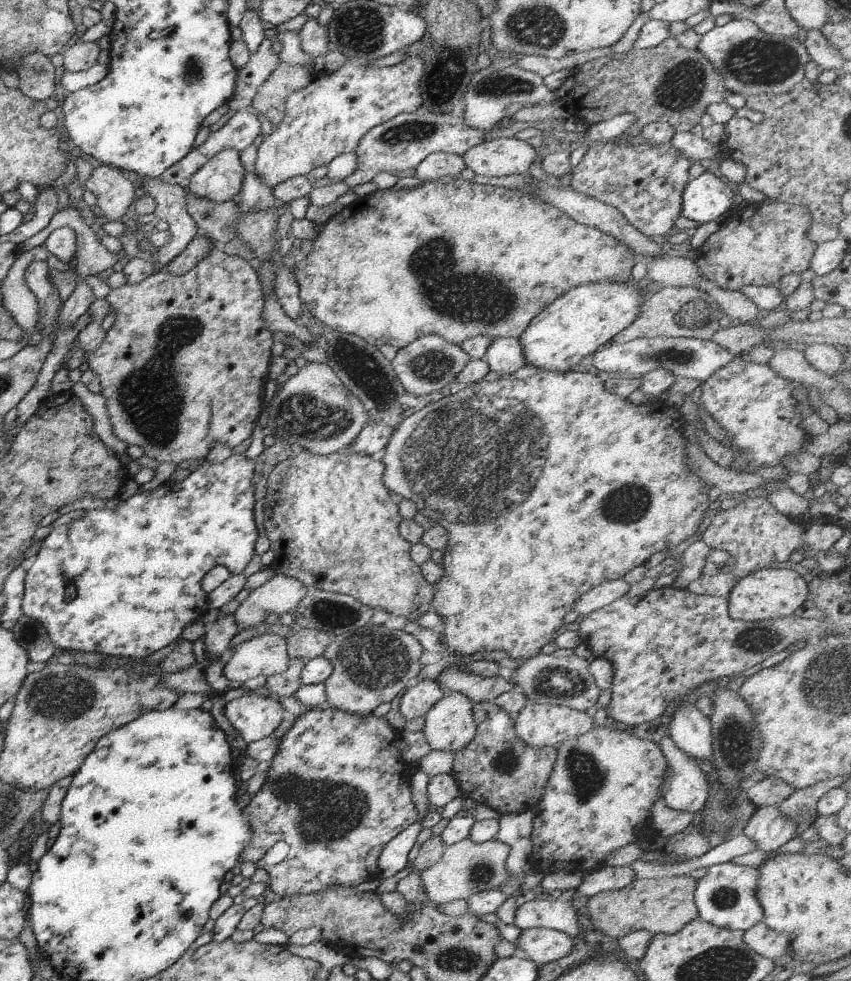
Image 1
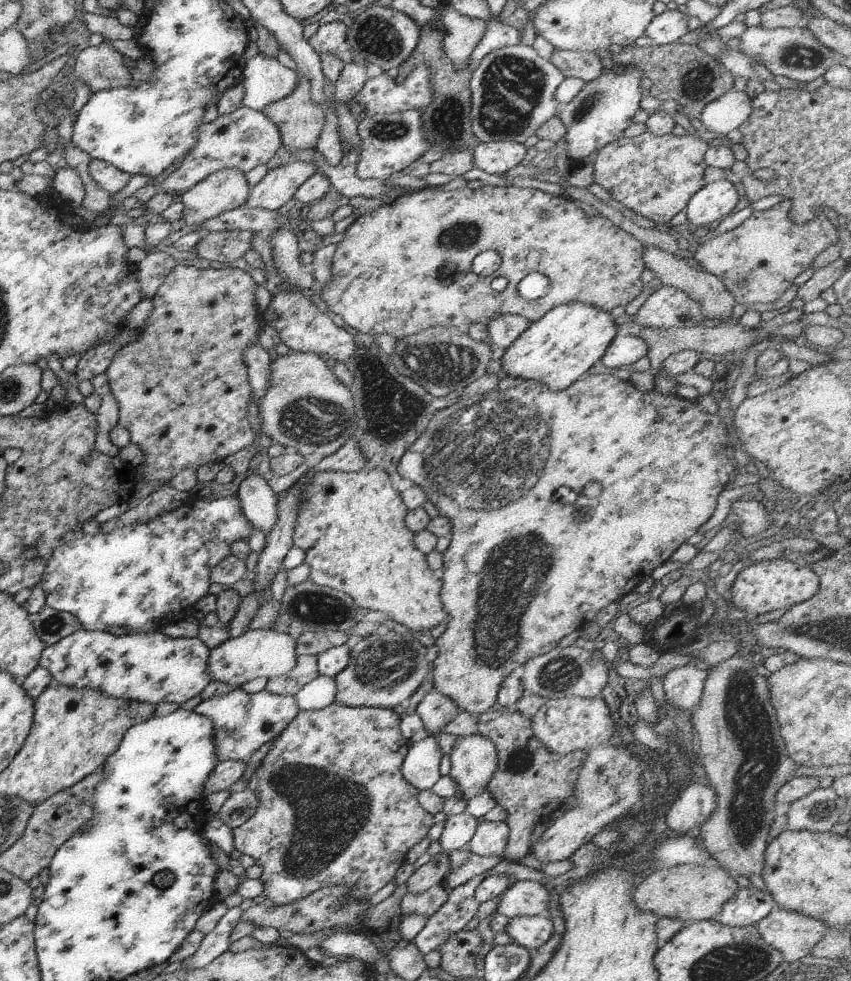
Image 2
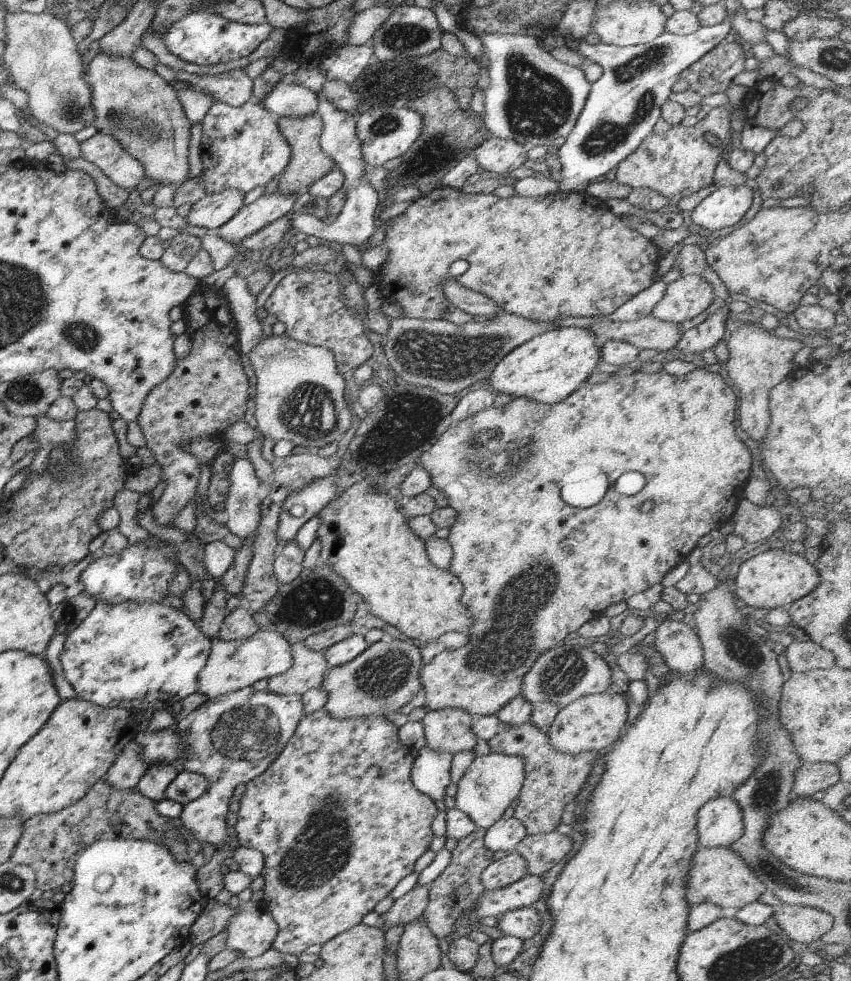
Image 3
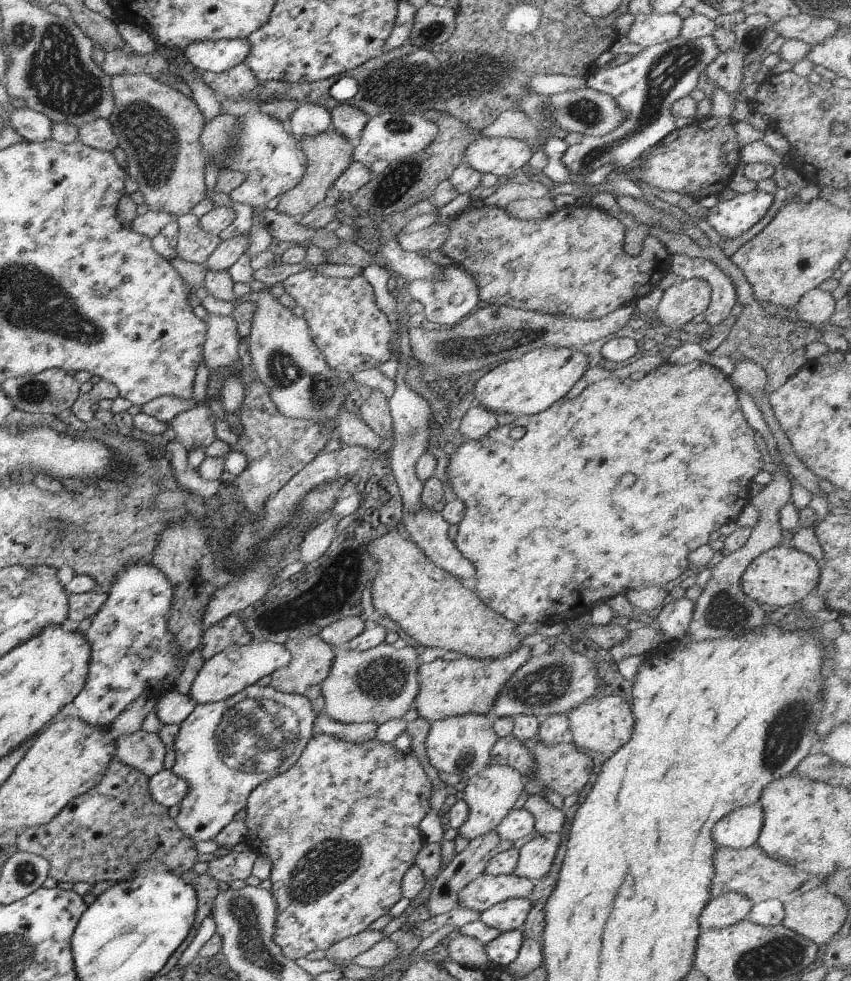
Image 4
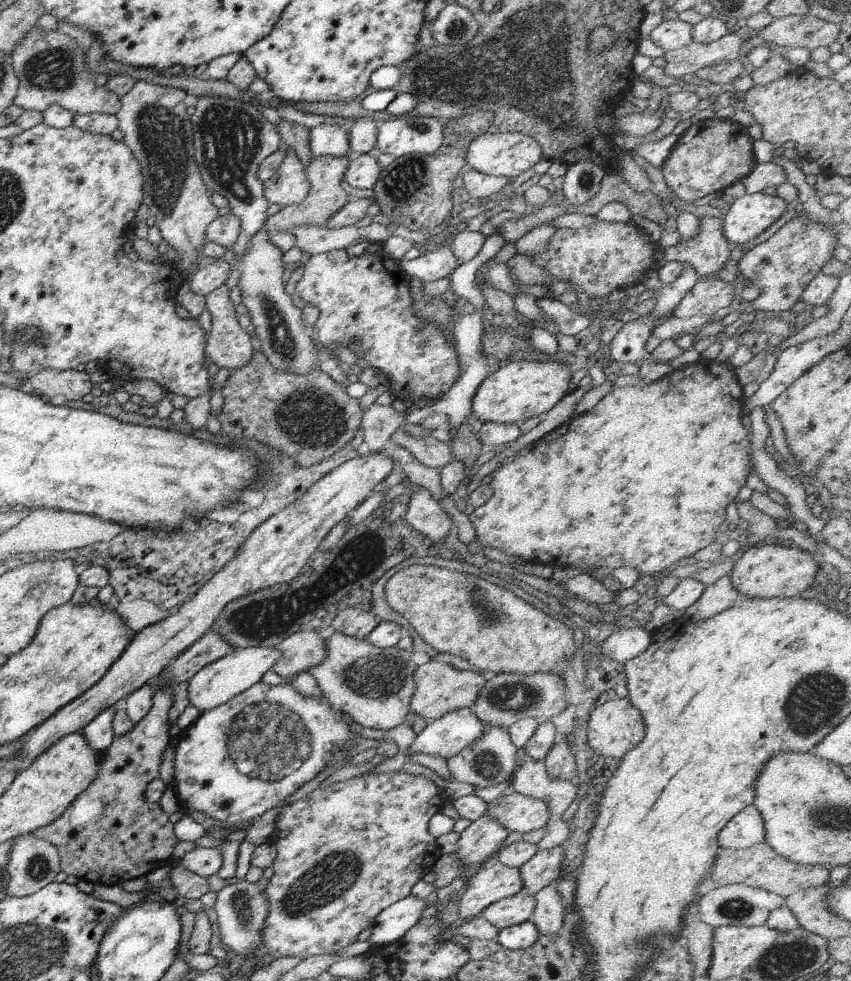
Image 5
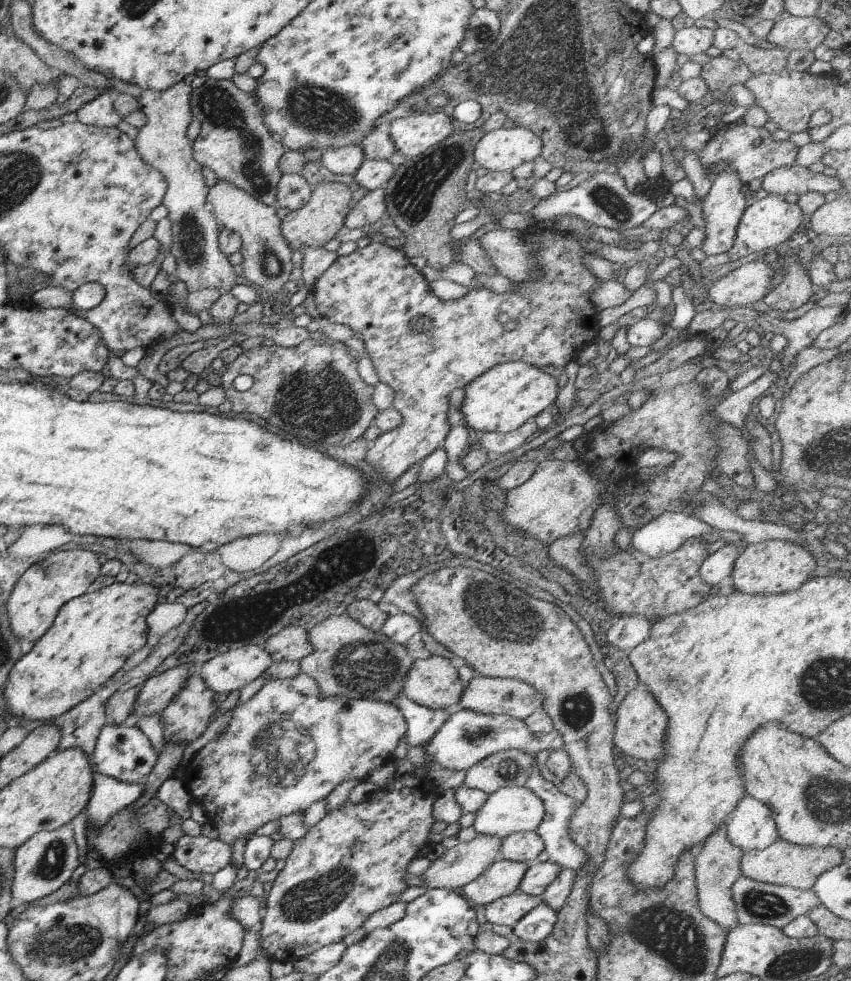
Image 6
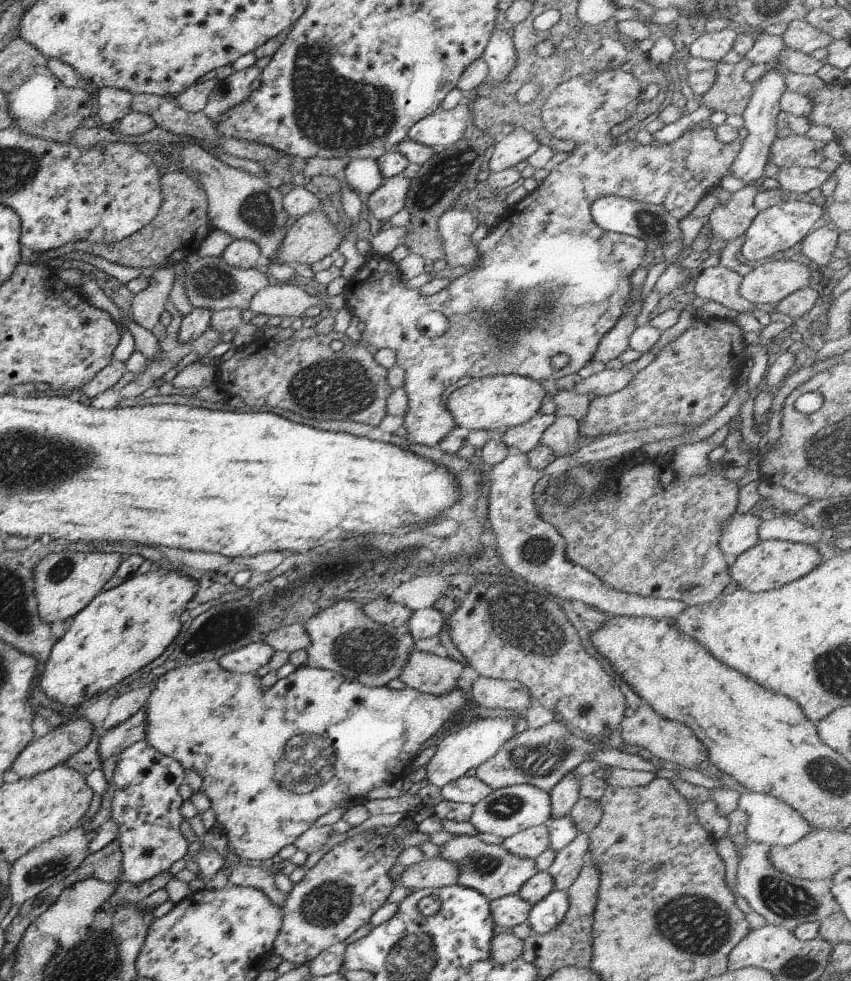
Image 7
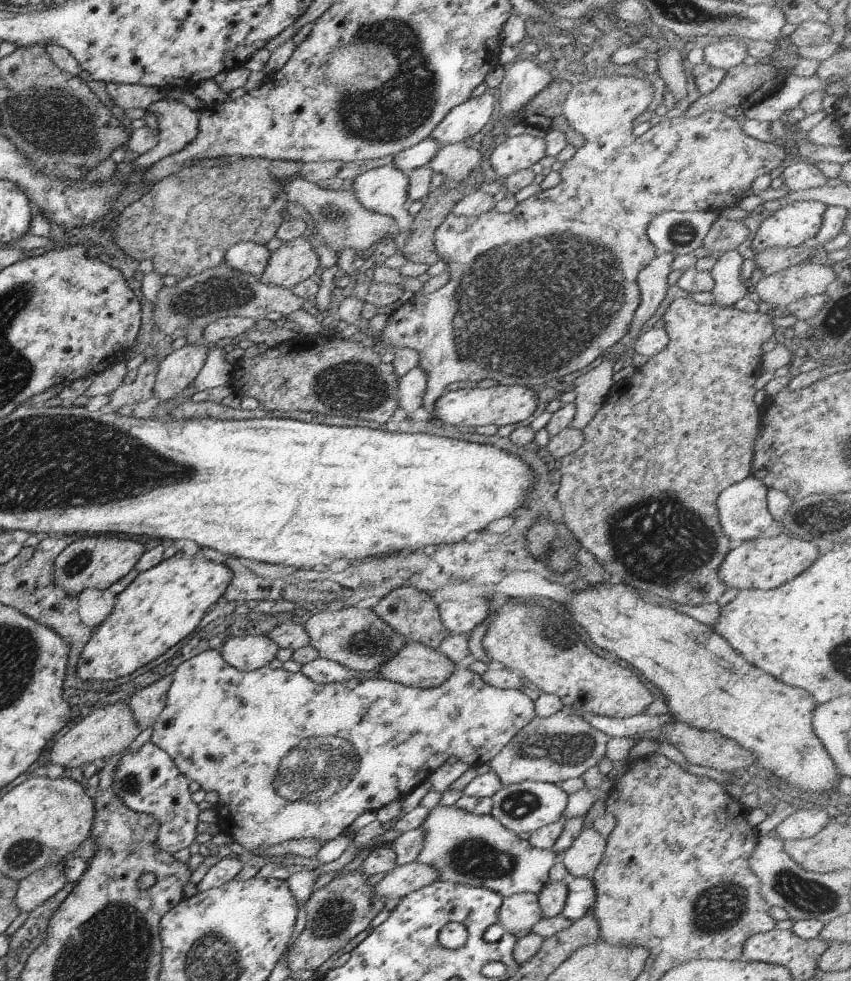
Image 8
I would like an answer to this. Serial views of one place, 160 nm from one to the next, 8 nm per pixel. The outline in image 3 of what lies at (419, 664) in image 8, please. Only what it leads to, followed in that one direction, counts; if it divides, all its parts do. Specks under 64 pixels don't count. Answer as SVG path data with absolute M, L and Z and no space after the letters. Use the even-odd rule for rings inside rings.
M696 363L683 376L673 376L661 370L653 374L633 373L609 379L601 384L588 384L585 381L569 396L553 405L540 404L529 398L513 397L513 400L502 408L486 407L485 410L479 410L477 414L465 420L452 422L433 446L419 456L418 466L429 474L430 485L443 493L447 506L453 508L456 514L454 524L449 528L449 535L446 538L452 549L448 570L461 584L459 602L469 612L473 626L466 633L467 644L455 650L445 649L431 662L421 666L419 681L425 696L423 707L426 711L453 708L463 710L473 717L497 714L509 700L520 694L521 678L543 652L561 644L565 636L576 632L580 626L602 614L607 607L625 601L630 596L661 582L669 570L686 560L688 555L702 544L711 530L725 525L732 519L742 504L741 497L744 496L744 486L749 477L749 462L752 461L747 448L735 435L735 426L733 426L735 401L731 386L719 374L705 372L702 365ZM631 470L637 470L639 474L645 476L645 486L633 496L619 496L613 490L613 486L609 486L601 502L585 510L571 508L559 498L559 486L563 486L563 480L577 482L583 478L605 474L608 482L608 476L617 478L619 474ZM647 498L655 502L655 508L649 514L641 514L639 506ZM538 590L549 590L549 598L544 593L538 594Z

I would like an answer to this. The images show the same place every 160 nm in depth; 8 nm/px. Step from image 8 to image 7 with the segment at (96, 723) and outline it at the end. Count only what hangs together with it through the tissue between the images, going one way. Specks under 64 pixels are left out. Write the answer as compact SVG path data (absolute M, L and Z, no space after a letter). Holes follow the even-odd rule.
M79 716L68 719L38 740L32 739L12 762L21 779L33 778L79 752L91 738L93 725Z

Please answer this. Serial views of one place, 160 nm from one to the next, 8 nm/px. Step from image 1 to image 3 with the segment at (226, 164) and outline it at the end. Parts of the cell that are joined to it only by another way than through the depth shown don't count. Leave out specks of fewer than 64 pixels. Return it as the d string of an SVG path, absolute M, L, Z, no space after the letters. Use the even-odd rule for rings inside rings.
M231 188L206 194L191 204L187 224L214 232L237 214L243 206L243 197L243 192Z

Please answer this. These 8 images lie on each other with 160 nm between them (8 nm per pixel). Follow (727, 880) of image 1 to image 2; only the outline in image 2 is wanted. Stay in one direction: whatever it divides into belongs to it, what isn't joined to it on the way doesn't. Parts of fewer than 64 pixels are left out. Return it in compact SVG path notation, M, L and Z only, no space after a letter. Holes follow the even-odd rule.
M753 884L743 888L737 886L713 920L731 928L753 925L765 918L774 905L772 898Z

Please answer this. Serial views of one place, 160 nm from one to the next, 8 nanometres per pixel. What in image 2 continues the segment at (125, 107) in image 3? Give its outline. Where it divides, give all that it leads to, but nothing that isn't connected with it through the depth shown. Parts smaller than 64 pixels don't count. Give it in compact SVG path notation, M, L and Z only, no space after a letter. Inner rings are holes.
M103 42L81 49L73 66L75 70L74 76L85 82L85 86L89 88L90 94L103 90L103 88L125 88L131 86L132 80L129 80L129 70L123 66L123 58L120 52L114 50L109 42Z

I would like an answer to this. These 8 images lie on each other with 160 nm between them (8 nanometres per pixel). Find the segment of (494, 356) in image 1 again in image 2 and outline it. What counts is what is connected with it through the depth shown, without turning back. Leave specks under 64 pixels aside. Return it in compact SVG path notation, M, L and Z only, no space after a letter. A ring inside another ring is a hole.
M505 314L491 318L487 327L487 341L494 351L501 348L502 352L507 350L507 347L521 334L531 322L526 318L518 317L517 315Z

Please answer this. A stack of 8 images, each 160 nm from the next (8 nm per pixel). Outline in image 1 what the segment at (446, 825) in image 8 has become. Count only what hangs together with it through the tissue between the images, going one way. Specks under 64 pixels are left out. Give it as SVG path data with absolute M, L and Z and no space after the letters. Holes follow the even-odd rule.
M563 894L553 900L528 900L521 904L513 914L513 925L520 930L547 928L563 932L575 942L582 932L577 915L576 907Z

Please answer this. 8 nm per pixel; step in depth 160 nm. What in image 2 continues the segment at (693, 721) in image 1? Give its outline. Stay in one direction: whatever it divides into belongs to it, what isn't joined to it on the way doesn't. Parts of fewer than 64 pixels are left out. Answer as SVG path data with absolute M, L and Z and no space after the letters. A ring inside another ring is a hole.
M695 662L673 668L661 678L665 700L681 710L689 710L691 716L700 699L706 673Z

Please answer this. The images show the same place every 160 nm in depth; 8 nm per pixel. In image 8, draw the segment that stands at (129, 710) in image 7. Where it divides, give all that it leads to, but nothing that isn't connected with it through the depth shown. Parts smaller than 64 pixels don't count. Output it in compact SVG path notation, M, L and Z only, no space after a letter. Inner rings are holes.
M172 674L153 681L150 685L137 690L126 701L134 714L134 721L139 728L151 726L160 717L166 703L166 694L172 681Z

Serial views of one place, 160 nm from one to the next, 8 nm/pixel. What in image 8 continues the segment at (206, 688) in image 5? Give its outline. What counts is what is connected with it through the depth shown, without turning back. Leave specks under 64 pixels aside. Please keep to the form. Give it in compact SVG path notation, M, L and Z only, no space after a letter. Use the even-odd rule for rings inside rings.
M266 635L231 637L219 648L227 665L242 671L254 671L273 660L278 646Z

